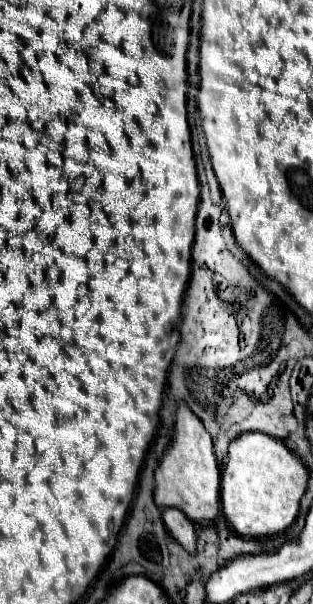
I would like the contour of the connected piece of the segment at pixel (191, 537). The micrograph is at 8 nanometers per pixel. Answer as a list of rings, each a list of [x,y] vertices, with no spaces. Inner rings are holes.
[[[164,509],[162,519],[164,519],[168,533],[174,537],[174,541],[180,543],[188,553],[194,553],[196,551],[196,531],[194,531],[194,525],[186,519],[186,515],[182,515],[182,511],[178,509]]]

